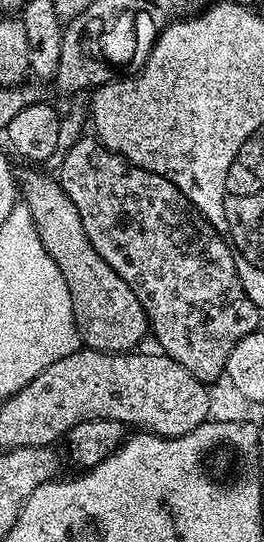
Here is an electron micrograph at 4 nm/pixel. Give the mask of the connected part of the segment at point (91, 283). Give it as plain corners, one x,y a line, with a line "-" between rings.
29,168
25,175
20,175
19,194
23,205
31,212
31,220
37,226
39,240
43,240
43,248
47,248
47,256
51,256
59,272
63,272
67,292
71,292
71,308
81,346
108,354
136,351
145,334
147,338
150,333
143,304
139,304
135,292
131,292
115,268
111,268
111,264
107,264
107,260
89,245
87,232
83,232
79,212
75,212
75,204
71,204
67,190
37,170
40,169

